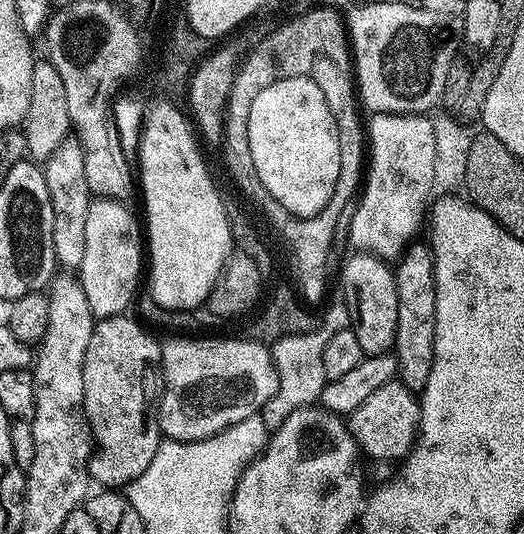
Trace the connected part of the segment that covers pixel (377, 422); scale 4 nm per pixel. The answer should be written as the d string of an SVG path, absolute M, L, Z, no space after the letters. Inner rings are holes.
M396 379L389 383L381 383L361 407L357 407L346 418L347 428L356 446L363 449L375 461L395 461L407 456L416 445L419 436L419 410L421 401L416 394L403 386L403 382Z

